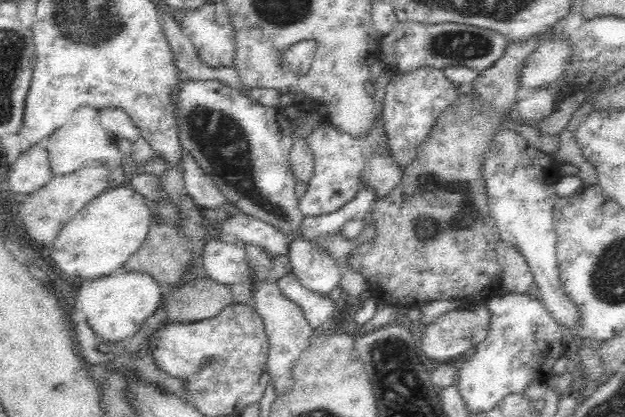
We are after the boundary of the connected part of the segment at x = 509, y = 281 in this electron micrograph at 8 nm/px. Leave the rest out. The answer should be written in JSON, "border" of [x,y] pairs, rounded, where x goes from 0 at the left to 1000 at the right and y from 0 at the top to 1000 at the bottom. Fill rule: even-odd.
{"border":[[[798,571],[792,580],[795,628],[803,640],[803,693],[819,705],[856,703],[851,645],[840,614],[821,588]]]}

